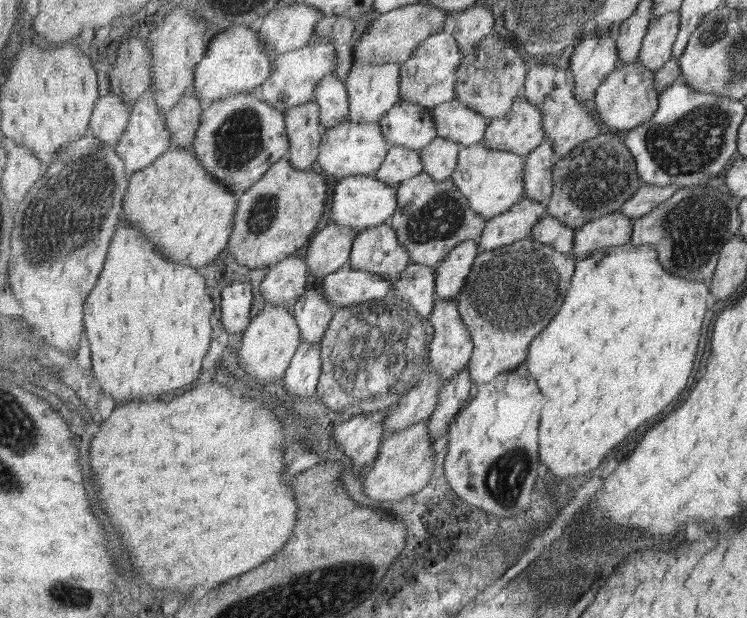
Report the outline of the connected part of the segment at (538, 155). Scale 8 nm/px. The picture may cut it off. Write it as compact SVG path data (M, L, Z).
M544 140L528 156L525 167L525 197L547 205L553 194L553 171L558 160L552 140Z

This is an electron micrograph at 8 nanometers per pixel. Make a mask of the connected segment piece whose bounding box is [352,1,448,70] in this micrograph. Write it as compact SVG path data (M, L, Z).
M421 1L380 14L369 23L365 35L361 37L361 43L355 47L355 63L352 70L359 66L371 66L371 64L379 66L379 64L406 63L421 42L446 29L448 23L446 13L445 8L431 7L427 2Z

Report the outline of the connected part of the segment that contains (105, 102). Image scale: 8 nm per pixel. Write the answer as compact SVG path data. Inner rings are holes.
M109 91L97 100L90 122L90 132L107 146L116 149L127 130L131 114L132 108L125 104L123 96Z

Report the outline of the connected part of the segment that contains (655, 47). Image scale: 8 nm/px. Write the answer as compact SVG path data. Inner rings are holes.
M681 10L665 13L658 19L651 20L638 55L645 68L656 72L669 62L680 30Z

